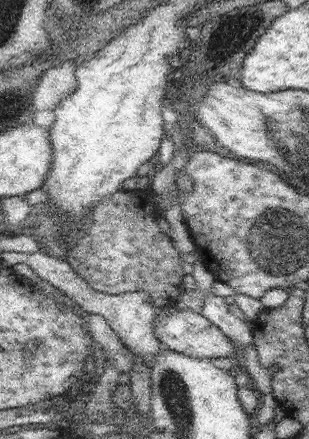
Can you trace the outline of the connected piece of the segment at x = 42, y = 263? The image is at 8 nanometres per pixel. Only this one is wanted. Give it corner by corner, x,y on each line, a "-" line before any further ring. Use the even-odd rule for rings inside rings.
42,249
37,251
36,254
28,253
26,264
34,270
36,276
60,289
85,312
103,316
104,320
119,336
121,342
130,348
130,352
136,352
142,357
143,355
154,356
154,354
158,354
163,350
162,342
154,332
154,319
158,317
159,309
151,302
148,292
140,290
119,295
101,293
88,285
86,280
80,278
80,275
76,273
67,260
54,258
44,251
42,254

